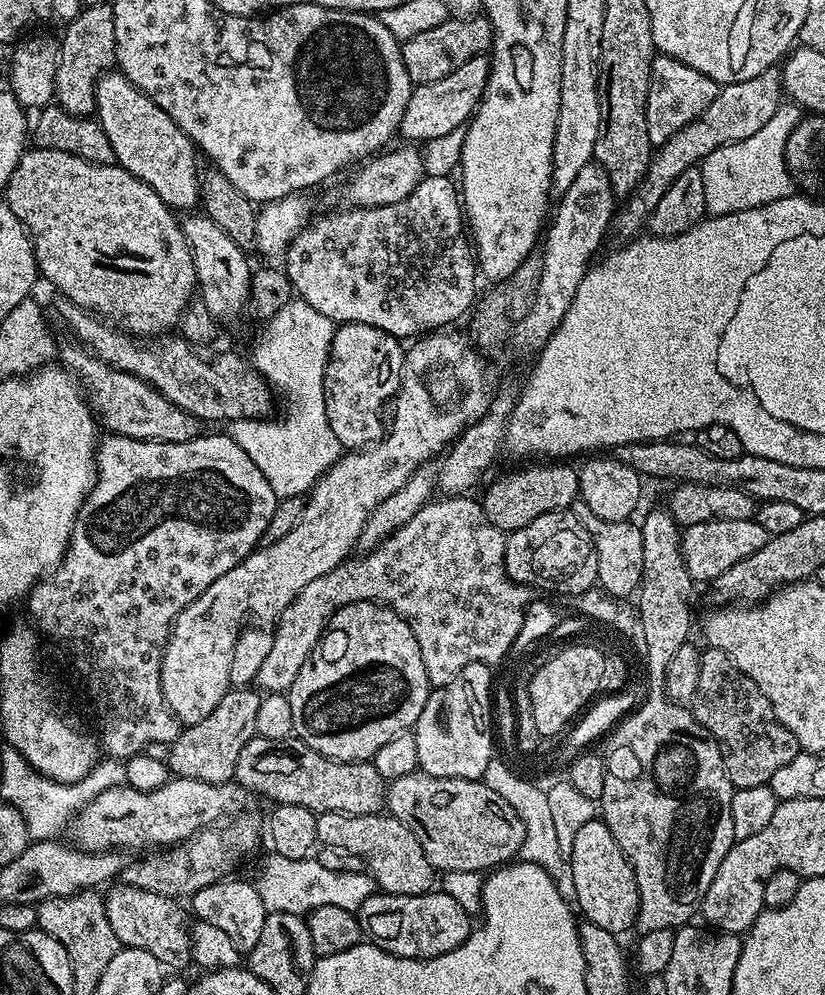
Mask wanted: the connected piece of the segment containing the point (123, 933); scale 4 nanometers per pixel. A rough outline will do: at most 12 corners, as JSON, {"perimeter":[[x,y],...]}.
{"perimeter":[[123,882],[104,896],[123,947],[168,970],[193,963],[173,897]]}

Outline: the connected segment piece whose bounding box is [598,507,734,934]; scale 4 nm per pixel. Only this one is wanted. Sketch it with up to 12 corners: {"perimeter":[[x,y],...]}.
{"perimeter":[[639,521],[656,689],[611,733],[598,812],[637,933],[696,916],[734,843],[716,741],[669,700],[694,587],[682,529]]}

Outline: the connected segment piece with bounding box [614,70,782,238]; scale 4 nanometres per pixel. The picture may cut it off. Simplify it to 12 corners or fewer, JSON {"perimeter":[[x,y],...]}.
{"perimeter":[[782,76],[723,85],[698,118],[653,151],[614,232],[635,237],[678,174],[758,134]]}

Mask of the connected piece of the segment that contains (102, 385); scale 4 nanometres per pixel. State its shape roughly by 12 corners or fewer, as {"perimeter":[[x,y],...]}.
{"perimeter":[[79,342],[59,345],[109,433],[186,442],[201,421]]}

